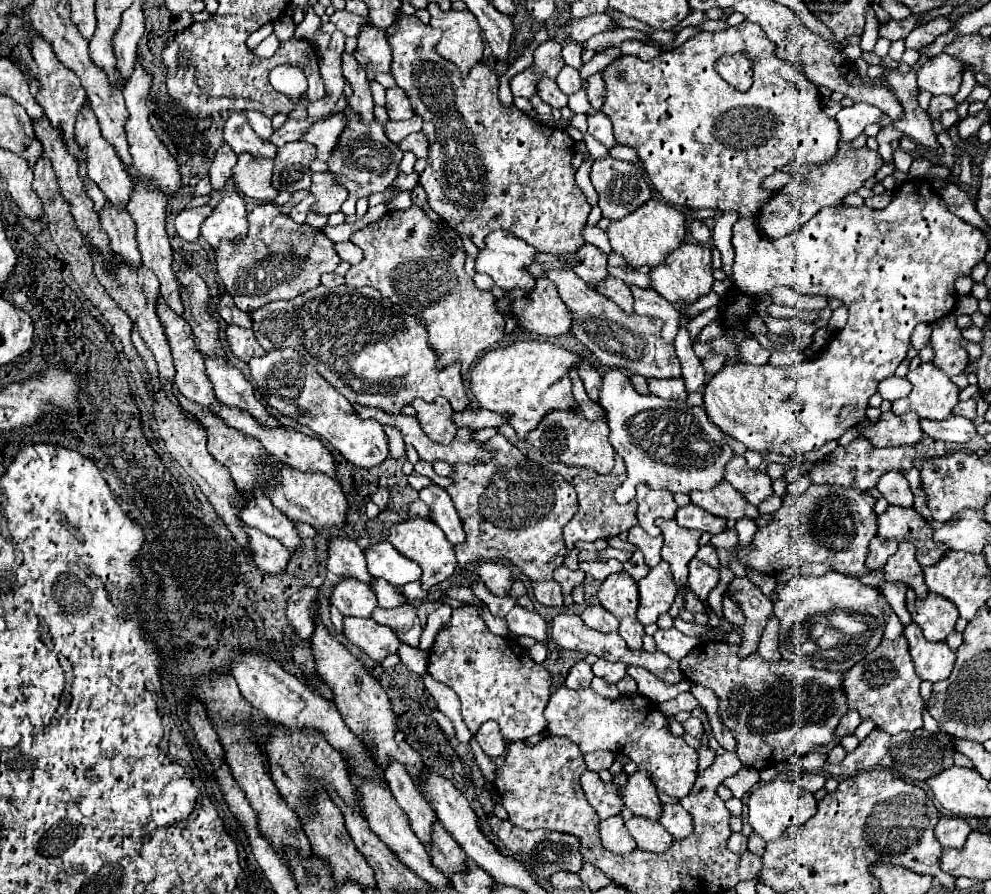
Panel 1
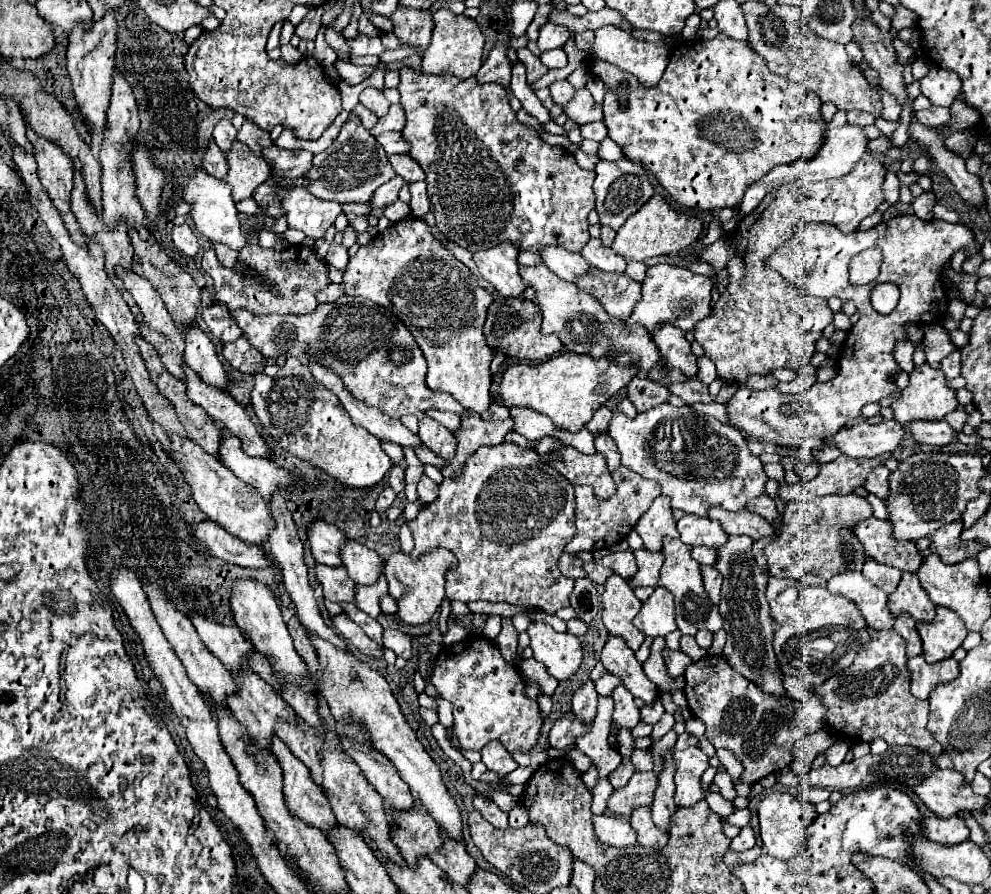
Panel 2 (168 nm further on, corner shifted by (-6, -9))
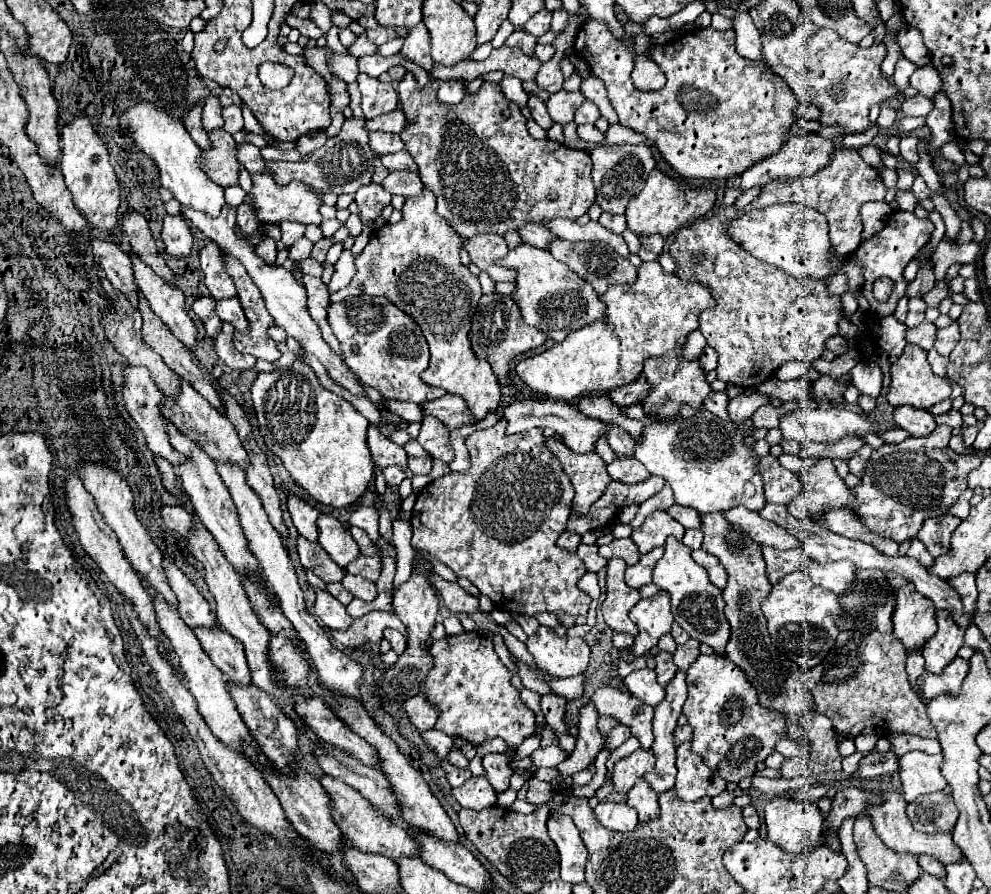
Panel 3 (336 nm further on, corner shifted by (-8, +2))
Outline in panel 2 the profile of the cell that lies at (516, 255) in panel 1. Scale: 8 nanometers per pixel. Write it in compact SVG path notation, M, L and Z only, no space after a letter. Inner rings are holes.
M501 243L487 251L473 253L473 261L479 267L481 277L489 281L503 297L519 297L525 287L519 275L517 255L519 251L511 243Z

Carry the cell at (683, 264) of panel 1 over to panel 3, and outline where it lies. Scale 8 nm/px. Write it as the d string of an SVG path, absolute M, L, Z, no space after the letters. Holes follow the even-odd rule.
M643 262L637 270L637 282L631 288L611 286L601 300L607 304L609 322L589 324L571 332L561 344L517 362L517 376L531 390L545 392L555 400L575 402L589 394L607 394L621 388L641 374L643 360L665 356L677 344L687 342L687 334L697 328L699 314L715 306L707 286L667 274L659 262Z

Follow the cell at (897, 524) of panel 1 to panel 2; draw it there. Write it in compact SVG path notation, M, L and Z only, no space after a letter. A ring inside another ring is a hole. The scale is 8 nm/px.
M869 517L853 527L853 535L857 535L859 543L865 547L865 555L869 559L893 565L899 571L915 573L923 561L923 555L915 549L913 541L895 541L891 537L891 531L893 529L889 521L875 517Z

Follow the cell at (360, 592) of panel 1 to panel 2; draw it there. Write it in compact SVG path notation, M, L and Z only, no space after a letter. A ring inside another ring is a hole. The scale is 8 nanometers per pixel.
M315 561L315 577L319 585L323 587L323 597L341 603L341 601L351 601L355 597L355 583L347 577L343 567L329 567L323 563Z

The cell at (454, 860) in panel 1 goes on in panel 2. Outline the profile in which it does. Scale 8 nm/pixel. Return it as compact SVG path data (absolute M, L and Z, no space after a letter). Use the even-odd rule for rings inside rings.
M423 807L397 811L397 819L401 819L401 831L389 831L389 835L393 835L393 843L401 847L401 855L405 855L409 867L417 865L417 857L425 857L441 849L443 839L439 835L439 827Z

